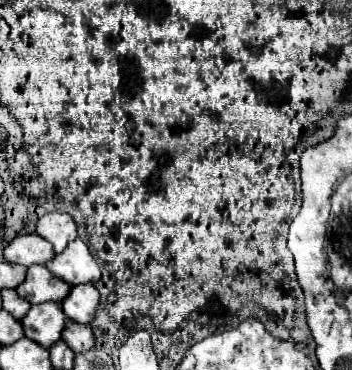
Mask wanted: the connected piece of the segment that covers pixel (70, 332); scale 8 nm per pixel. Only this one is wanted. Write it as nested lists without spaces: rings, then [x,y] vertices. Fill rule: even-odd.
[[[72,320],[66,322],[66,328],[64,328],[64,332],[62,332],[62,340],[64,340],[76,354],[82,354],[82,352],[94,348],[94,344],[96,344],[94,334],[92,334],[92,328],[86,326],[86,324],[72,322]]]

